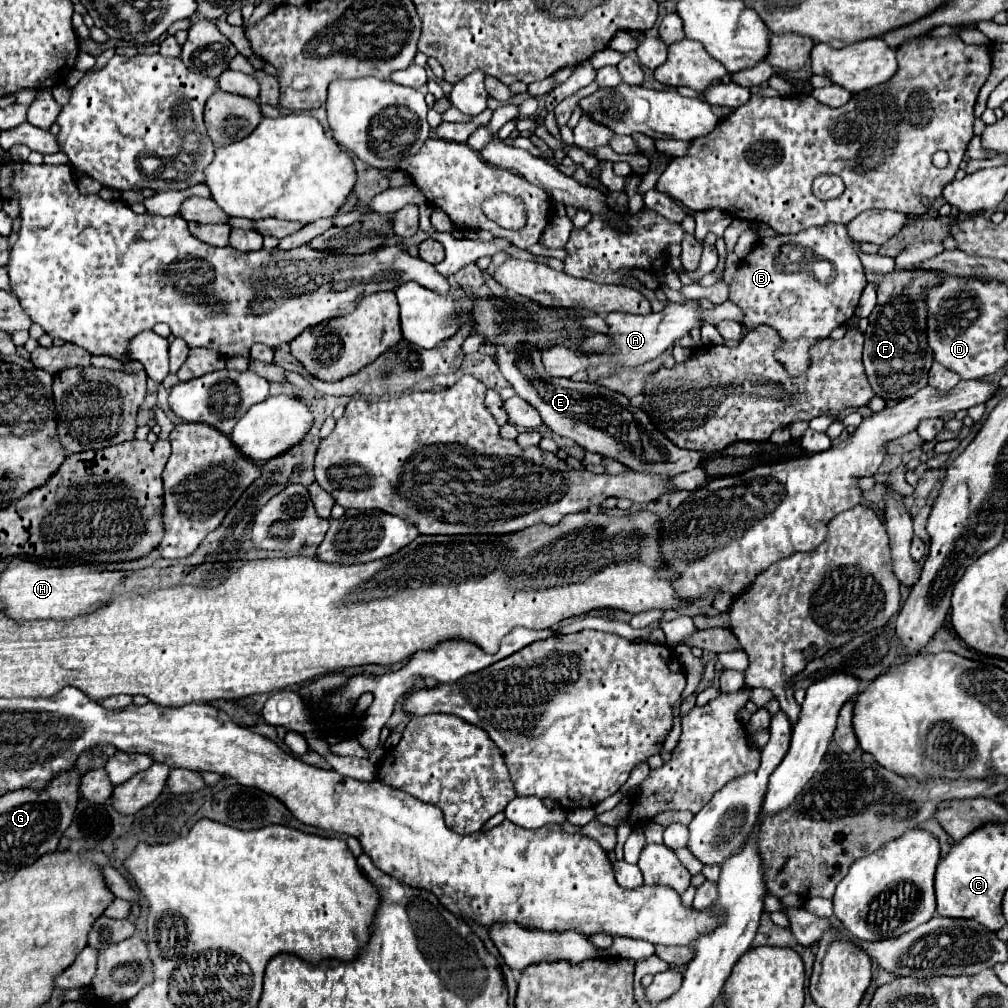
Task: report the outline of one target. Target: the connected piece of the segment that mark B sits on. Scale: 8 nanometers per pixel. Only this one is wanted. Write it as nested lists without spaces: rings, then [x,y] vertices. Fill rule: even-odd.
[[[825,224],[825,226],[815,226],[809,230],[803,230],[799,234],[781,234],[775,238],[761,238],[757,242],[757,246],[739,262],[739,268],[733,274],[733,282],[729,286],[729,300],[741,308],[741,312],[743,312],[741,324],[747,326],[749,330],[757,328],[761,324],[777,330],[777,334],[781,336],[781,346],[775,352],[775,358],[781,360],[781,364],[785,366],[789,376],[795,378],[795,376],[801,376],[811,364],[809,348],[817,340],[827,338],[833,328],[845,324],[853,316],[859,296],[865,286],[867,286],[867,280],[865,280],[863,266],[857,256],[857,250],[855,250],[855,242],[849,240],[845,226]],[[817,260],[825,260],[831,264],[831,276],[825,282],[819,282],[815,278],[813,264]]]

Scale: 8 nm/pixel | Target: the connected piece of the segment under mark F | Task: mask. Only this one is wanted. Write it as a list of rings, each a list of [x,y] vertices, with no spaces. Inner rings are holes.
[[[865,270],[867,280],[877,286],[877,306],[869,316],[865,330],[863,364],[871,388],[887,402],[899,402],[913,396],[927,386],[927,374],[933,364],[925,336],[925,302],[923,292],[939,284],[939,272],[925,270],[893,270],[889,274],[875,274]]]

